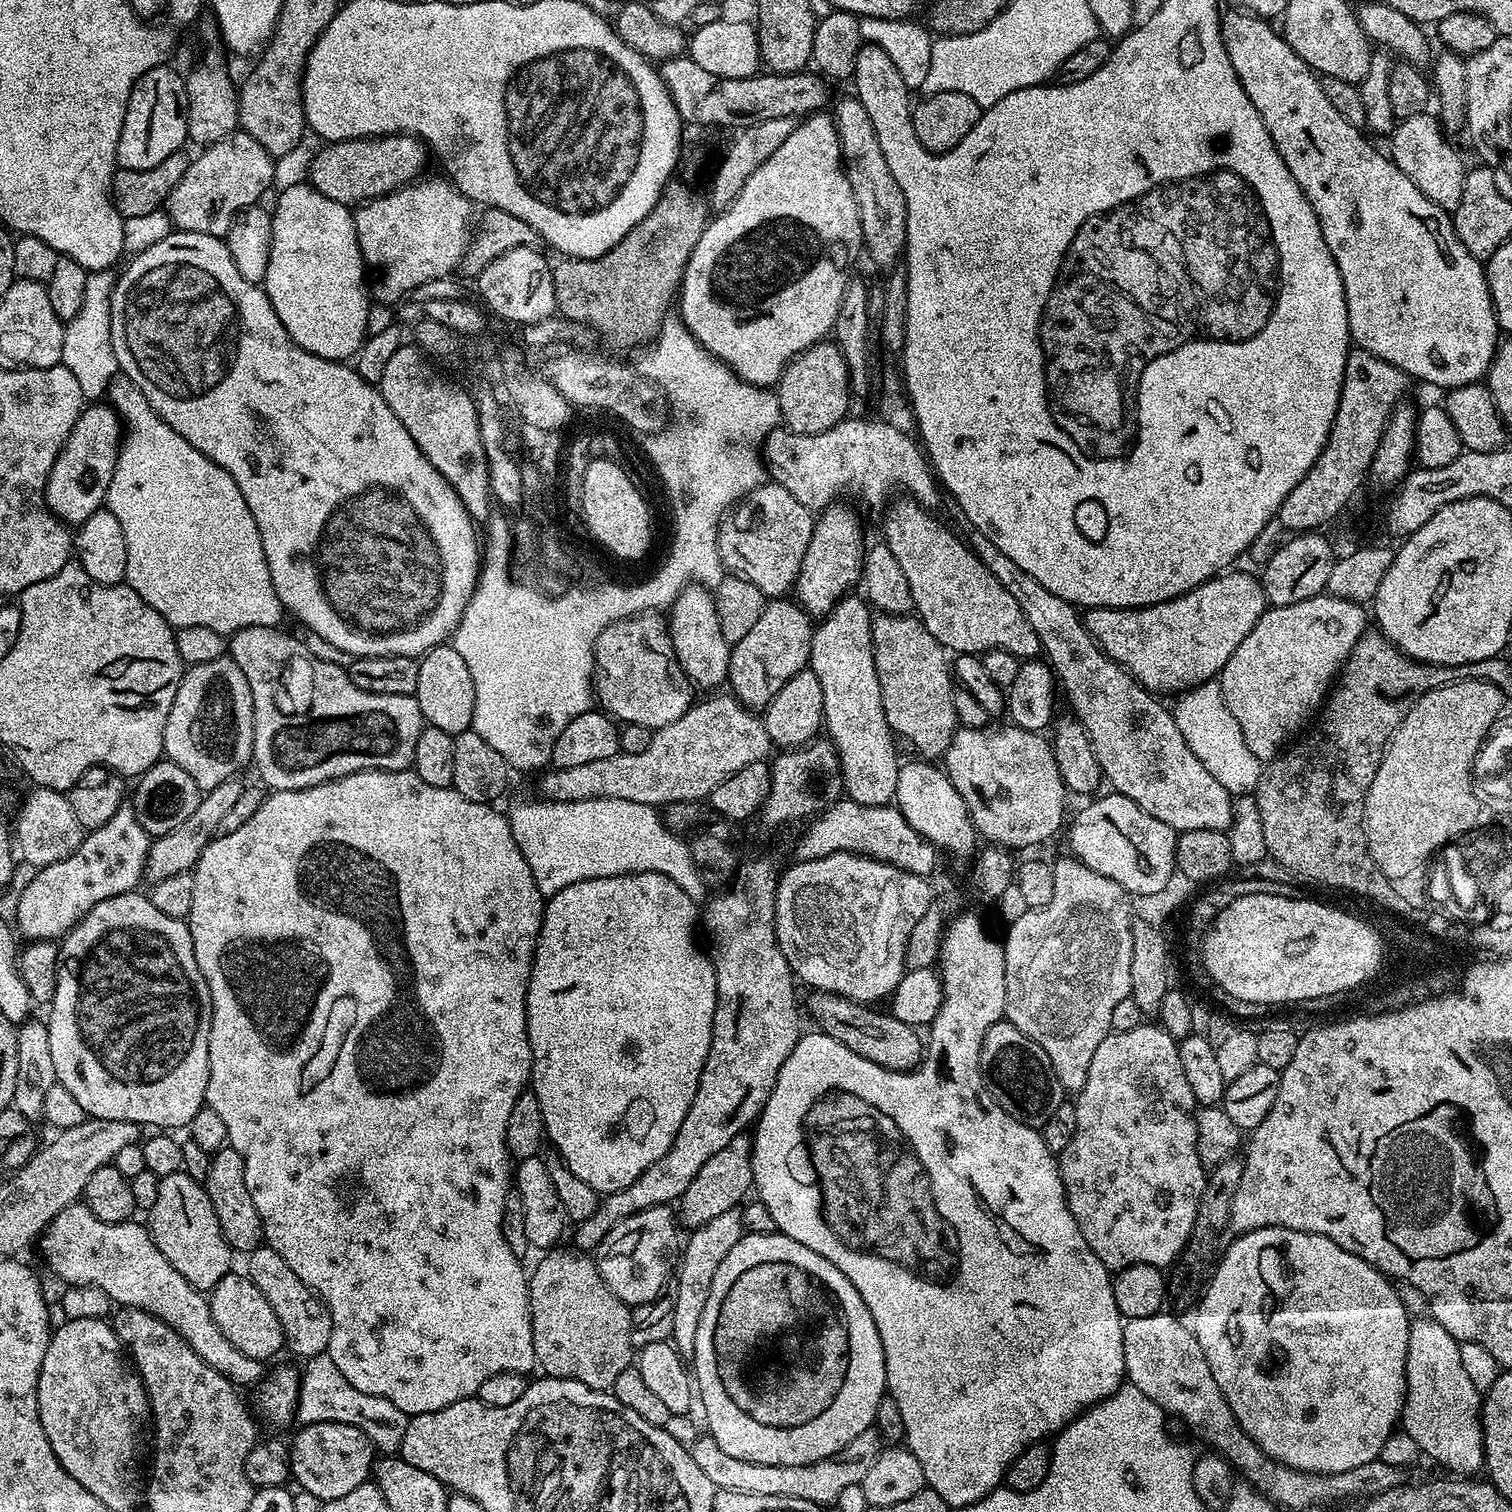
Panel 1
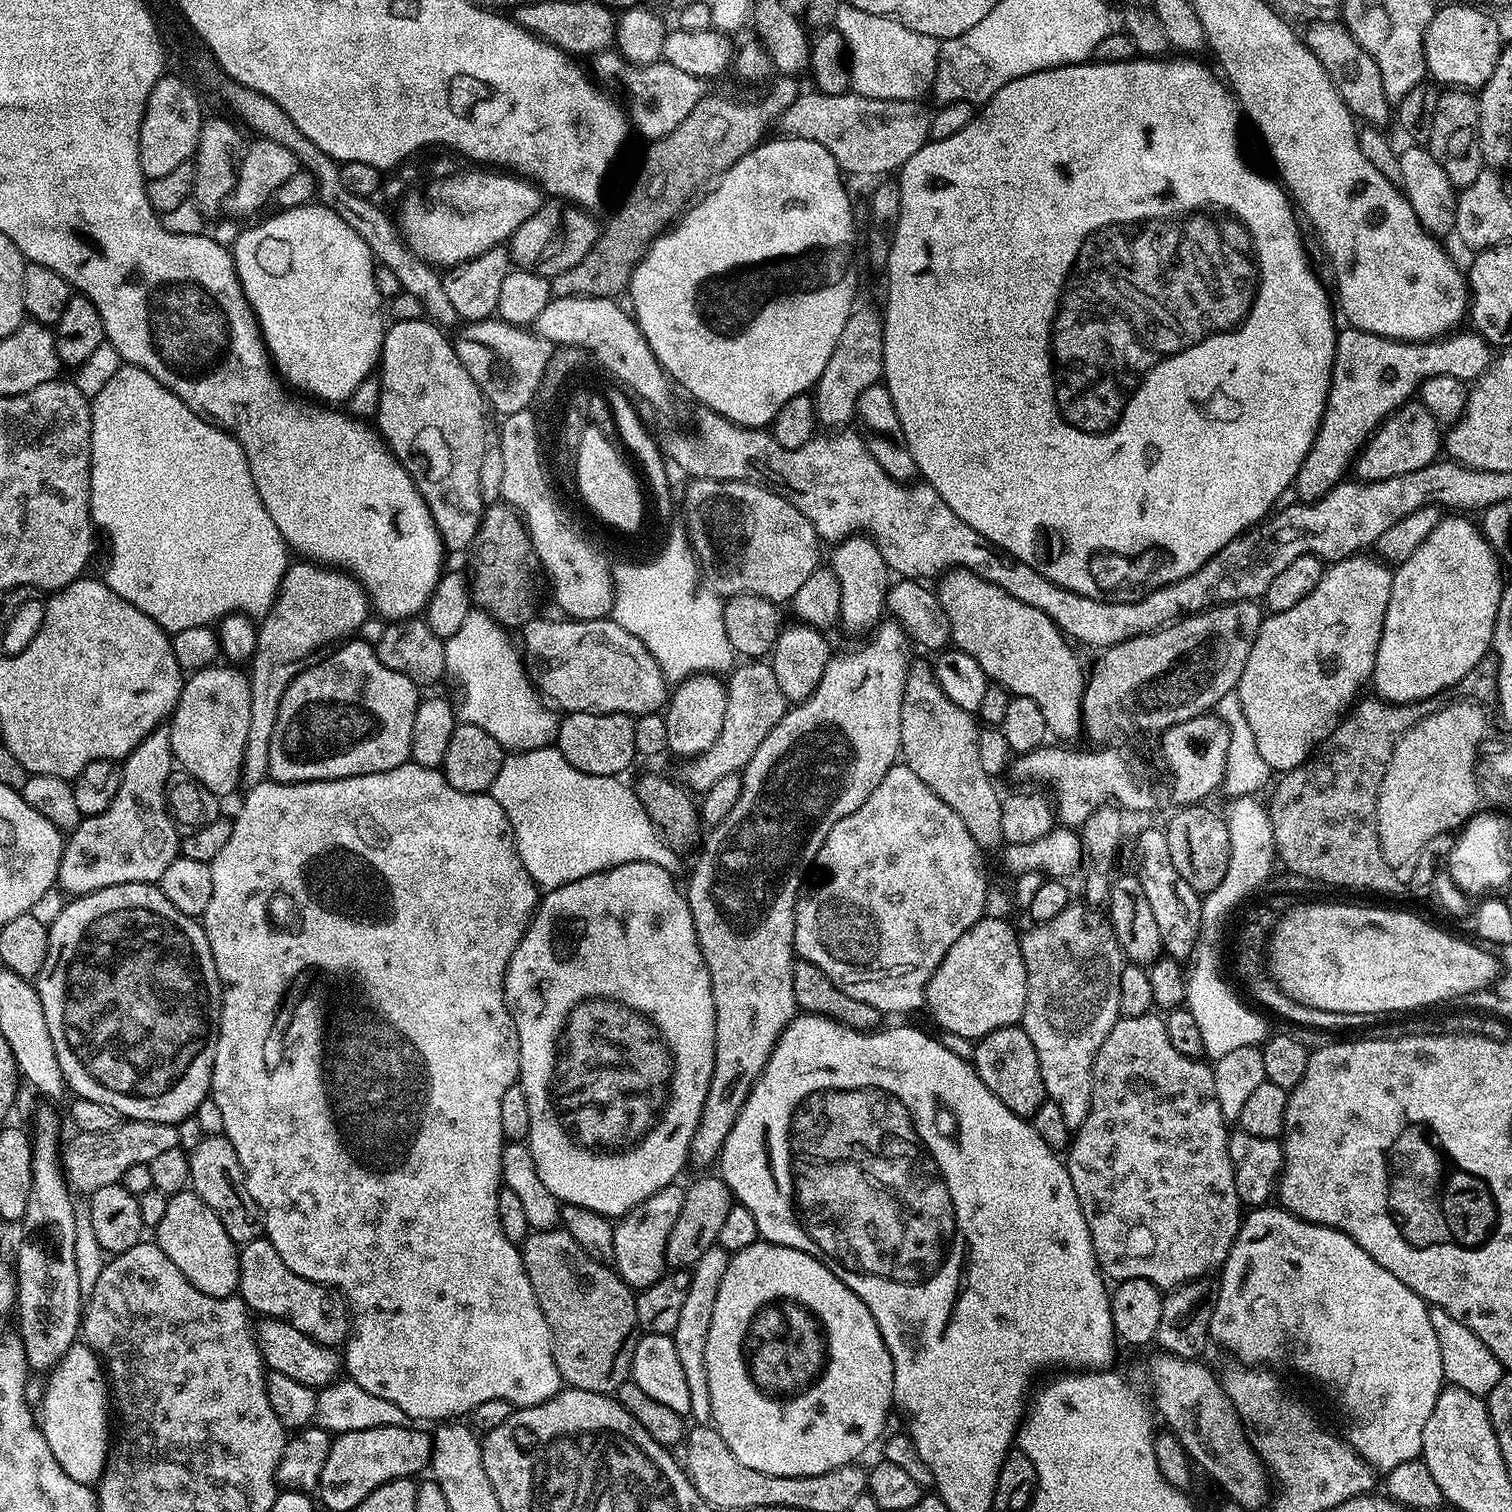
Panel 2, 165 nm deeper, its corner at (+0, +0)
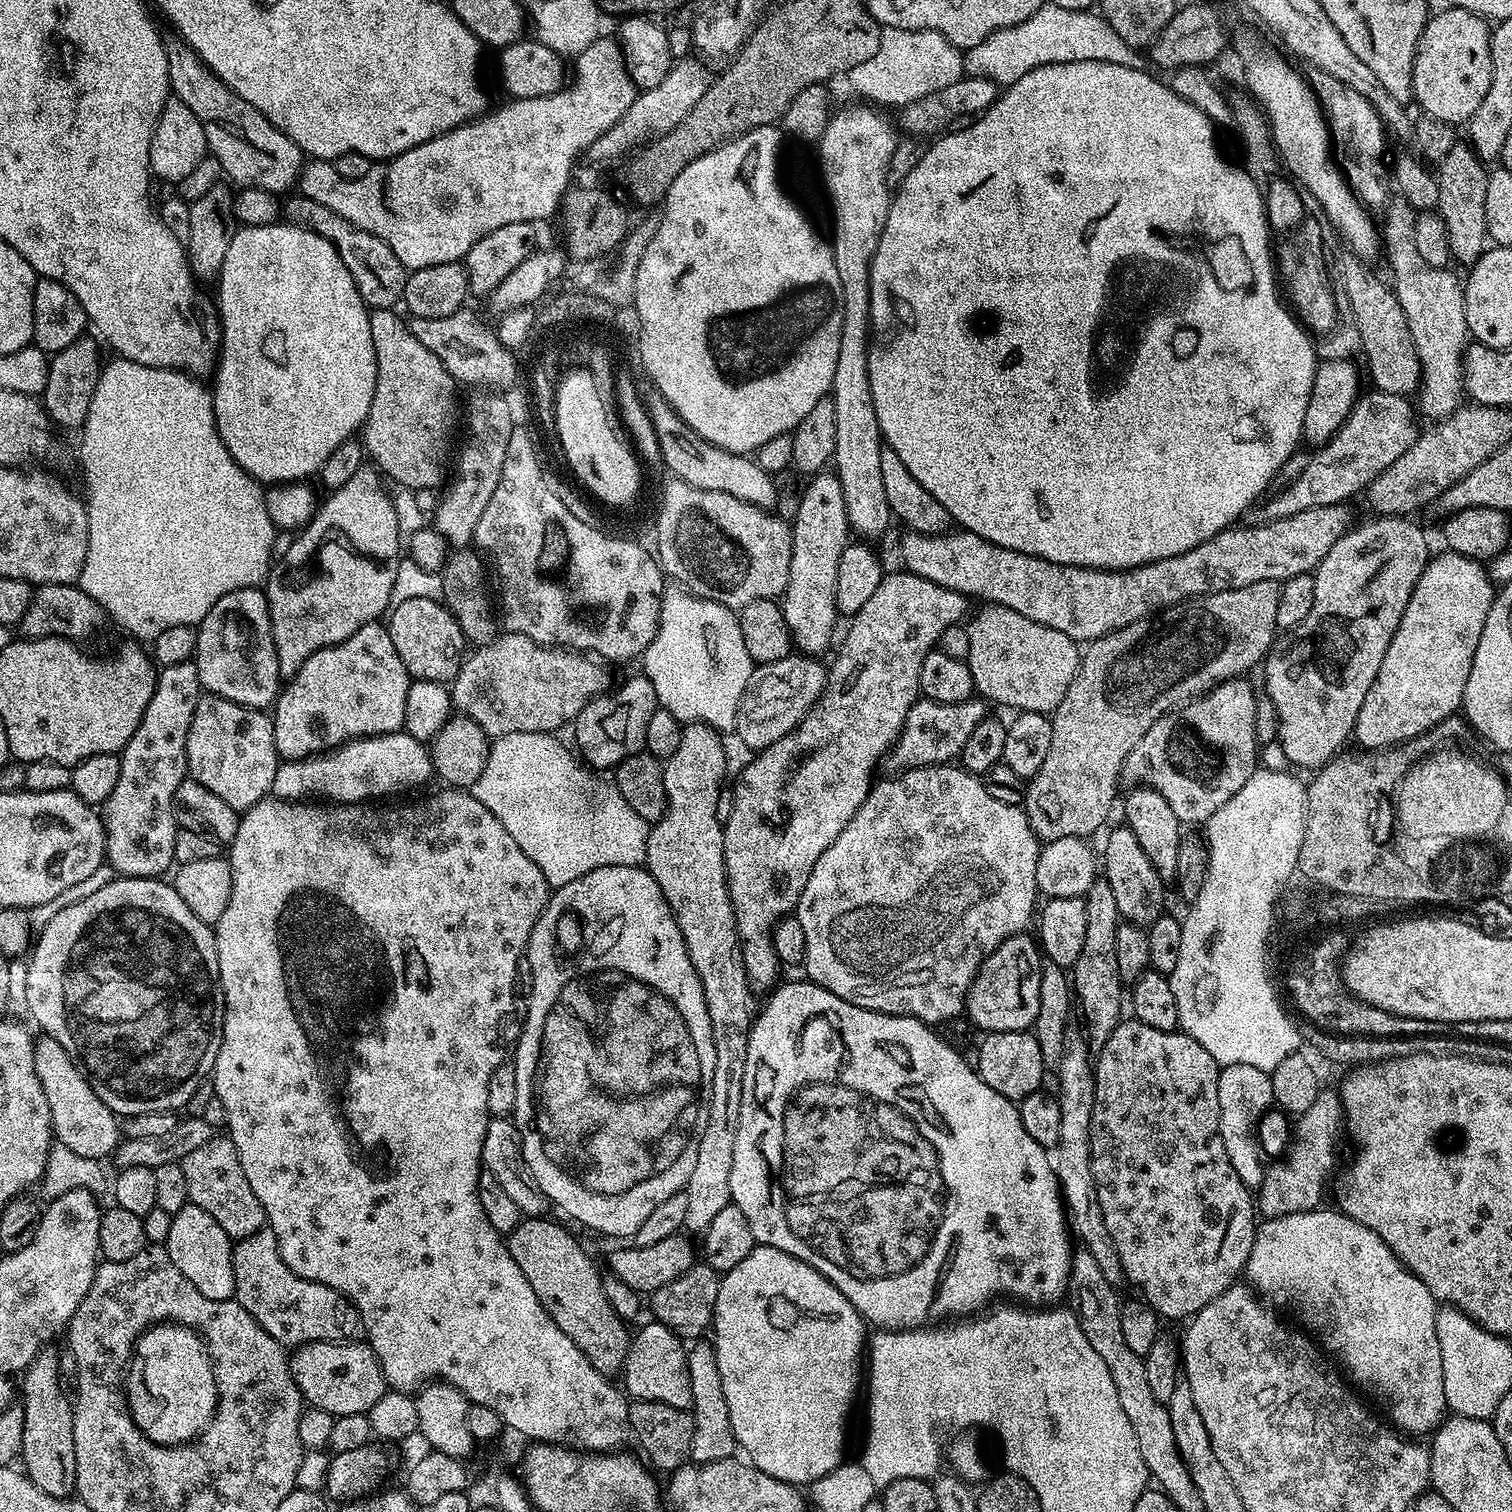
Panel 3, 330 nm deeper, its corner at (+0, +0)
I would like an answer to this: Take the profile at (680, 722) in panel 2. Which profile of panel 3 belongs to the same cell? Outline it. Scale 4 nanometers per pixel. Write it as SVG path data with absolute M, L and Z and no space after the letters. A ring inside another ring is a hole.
M684 724L683 730L682 742L678 746L678 750L674 750L674 754L670 754L663 761L664 785L666 786L668 808L662 814L662 818L655 821L655 823L649 827L644 864L649 874L654 878L654 882L658 882L658 886L662 890L662 894L666 898L666 902L670 906L674 918L678 922L678 930L682 930L682 938L686 942L686 954L690 954L690 962L694 962L694 970L702 982L702 994L706 998L706 1010L710 1014L710 1030L714 1038L714 1082L710 1086L710 1106L708 1107L708 1117L706 1118L706 1130L702 1130L702 1142L698 1142L698 1159L694 1162L694 1170L691 1172L690 1178L686 1182L686 1186L683 1190L686 1194L684 1228L687 1229L689 1233L696 1232L696 1234L702 1234L708 1229L710 1222L714 1222L714 1217L716 1217L725 1206L732 1203L732 1195L730 1194L730 1166L734 1162L734 1138L738 1138L738 1114L742 1110L742 1078L746 1078L746 1046L748 1045L748 1031L752 1028L752 1021L754 1019L754 1004L752 1008L753 989L750 987L750 981L744 969L744 959L740 953L740 936L736 932L736 912L732 908L730 894L728 893L728 879L726 878L726 866L724 865L724 826L718 818L718 794L726 784L726 782L724 782L724 771L728 768L728 756L724 753L723 742L720 741L723 740L721 733L717 732L716 729L710 725Z

